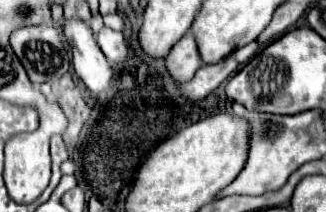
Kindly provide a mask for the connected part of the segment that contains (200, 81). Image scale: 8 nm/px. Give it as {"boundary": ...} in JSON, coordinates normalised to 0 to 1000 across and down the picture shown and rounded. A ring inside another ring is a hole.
{"boundary":[[[715,259],[690,269],[678,297],[660,307],[617,307],[586,382],[555,410],[555,448],[574,458],[580,476],[617,476],[641,439],[653,439],[684,382],[696,382],[721,335],[727,335],[727,288]]]}

